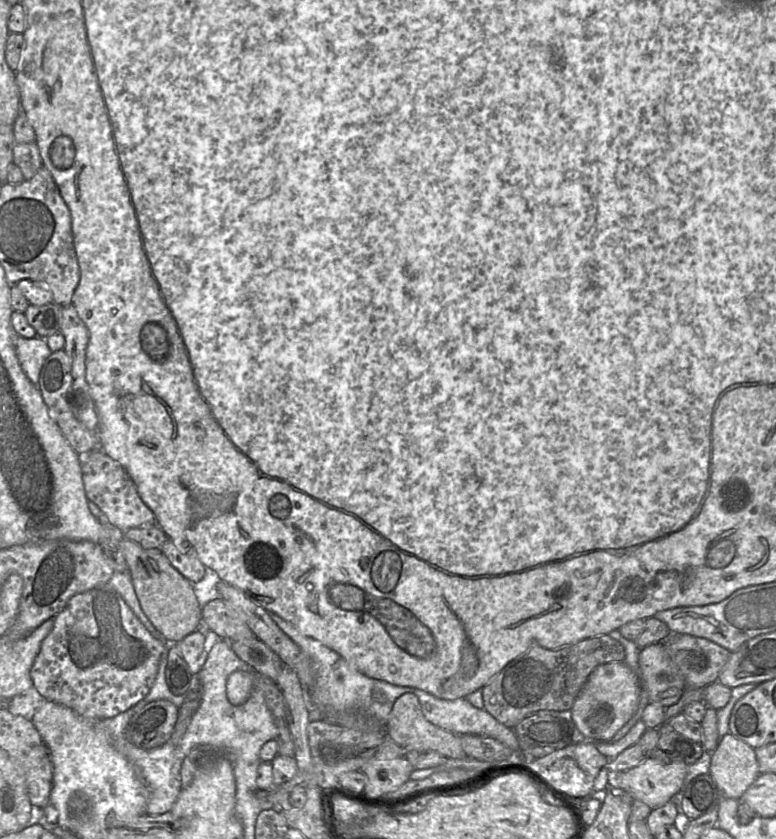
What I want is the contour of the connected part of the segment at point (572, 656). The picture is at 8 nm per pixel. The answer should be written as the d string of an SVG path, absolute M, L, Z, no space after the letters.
M608 634L583 639L558 649L532 646L526 653L508 663L482 688L484 709L509 728L514 728L524 718L540 710L571 710L590 673L598 665L623 662L624 659L625 652L622 644Z

